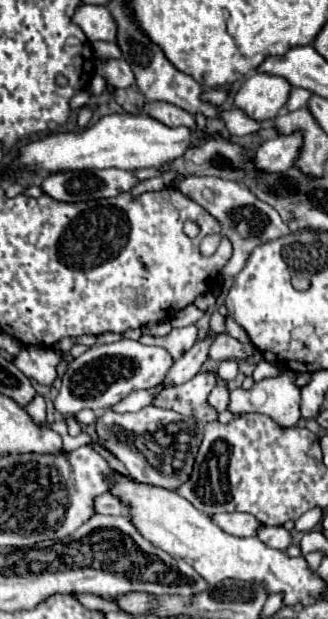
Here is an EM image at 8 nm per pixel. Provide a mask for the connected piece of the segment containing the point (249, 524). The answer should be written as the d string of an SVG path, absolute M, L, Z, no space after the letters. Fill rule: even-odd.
M215 513L211 517L225 533L235 537L251 537L261 527L261 523L249 513Z

